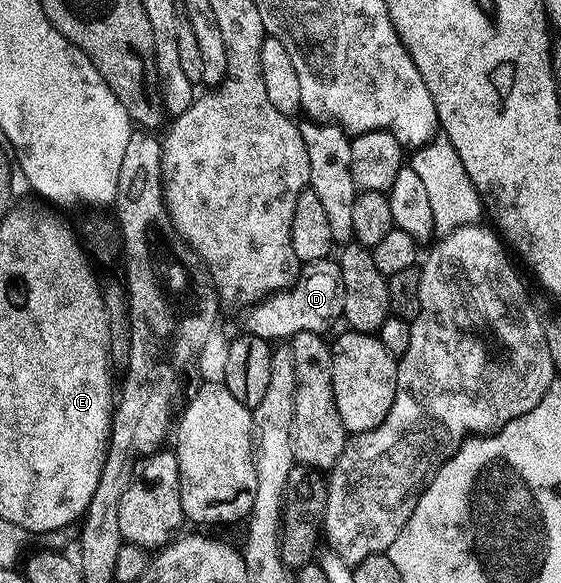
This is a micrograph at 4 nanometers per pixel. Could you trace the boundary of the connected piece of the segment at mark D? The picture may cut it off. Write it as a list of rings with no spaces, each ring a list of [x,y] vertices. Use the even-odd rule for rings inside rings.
[[[329,258],[305,263],[294,285],[279,290],[260,302],[251,303],[241,311],[241,329],[269,342],[288,340],[296,332],[316,331],[322,334],[329,328],[330,322],[341,317],[343,302],[343,278],[337,261]]]

